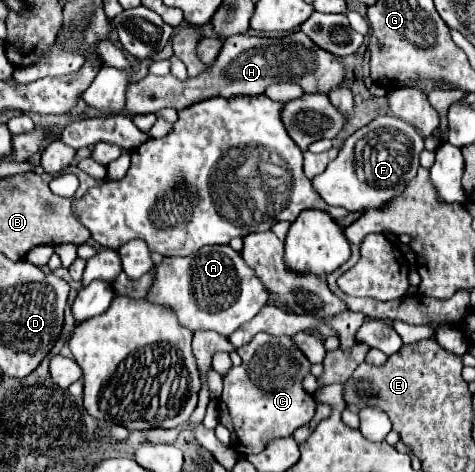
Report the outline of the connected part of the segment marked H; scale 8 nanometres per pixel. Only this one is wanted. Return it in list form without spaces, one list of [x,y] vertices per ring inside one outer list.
[[[292,32],[284,38],[256,38],[246,34],[236,34],[224,40],[224,48],[220,50],[216,62],[204,72],[204,76],[190,78],[186,82],[176,80],[172,74],[168,76],[152,76],[128,84],[126,90],[126,114],[154,114],[162,108],[184,110],[196,102],[222,96],[258,96],[270,84],[278,82],[296,82],[304,92],[330,92],[344,80],[344,68],[330,52],[316,48],[304,32]]]

